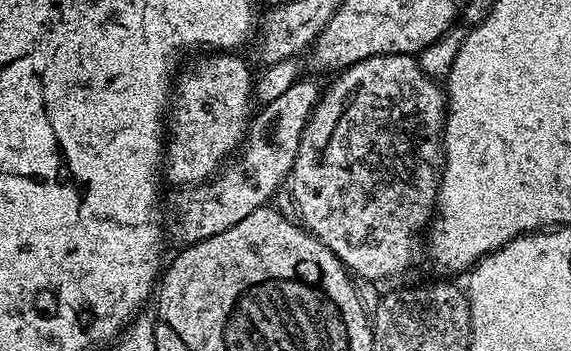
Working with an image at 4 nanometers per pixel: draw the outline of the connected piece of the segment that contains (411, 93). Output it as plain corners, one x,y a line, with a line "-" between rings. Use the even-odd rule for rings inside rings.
375,55
345,67
335,76
336,79
321,94
320,100
312,110
304,132
300,134
298,157
292,166
290,188
292,199
296,202
299,222
311,231
317,239
340,259
353,276
364,279
388,279
400,275
419,255
422,255
422,236
436,214
436,198
440,192
440,173
444,162
444,113
446,110
446,91
437,80
425,75
419,62
410,55

